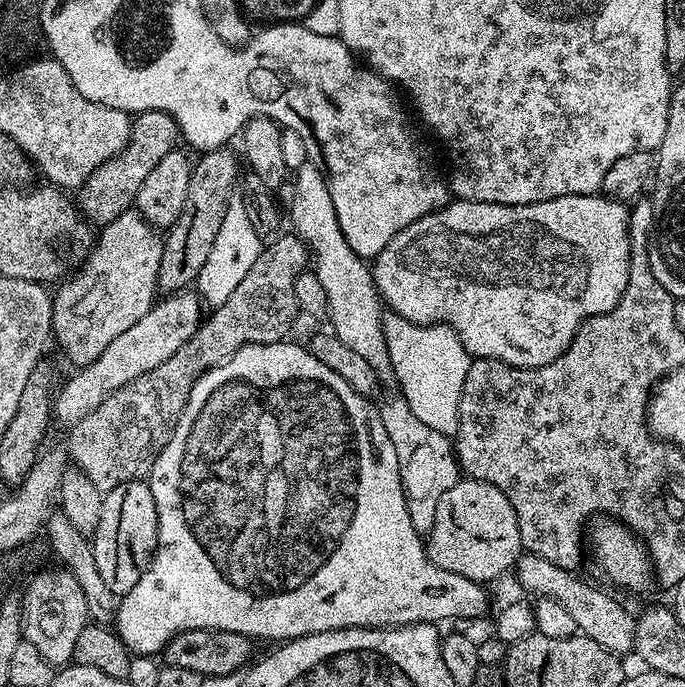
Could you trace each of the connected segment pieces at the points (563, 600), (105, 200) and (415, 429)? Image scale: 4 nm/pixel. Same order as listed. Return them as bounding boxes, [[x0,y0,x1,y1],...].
[[514,554,637,657],[78,112,181,226],[378,394,462,534]]

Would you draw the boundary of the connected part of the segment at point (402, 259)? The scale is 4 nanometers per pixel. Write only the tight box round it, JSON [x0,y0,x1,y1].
[371,196,632,368]

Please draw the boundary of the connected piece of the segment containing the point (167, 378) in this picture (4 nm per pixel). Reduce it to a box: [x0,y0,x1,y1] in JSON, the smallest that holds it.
[68,234,310,490]

